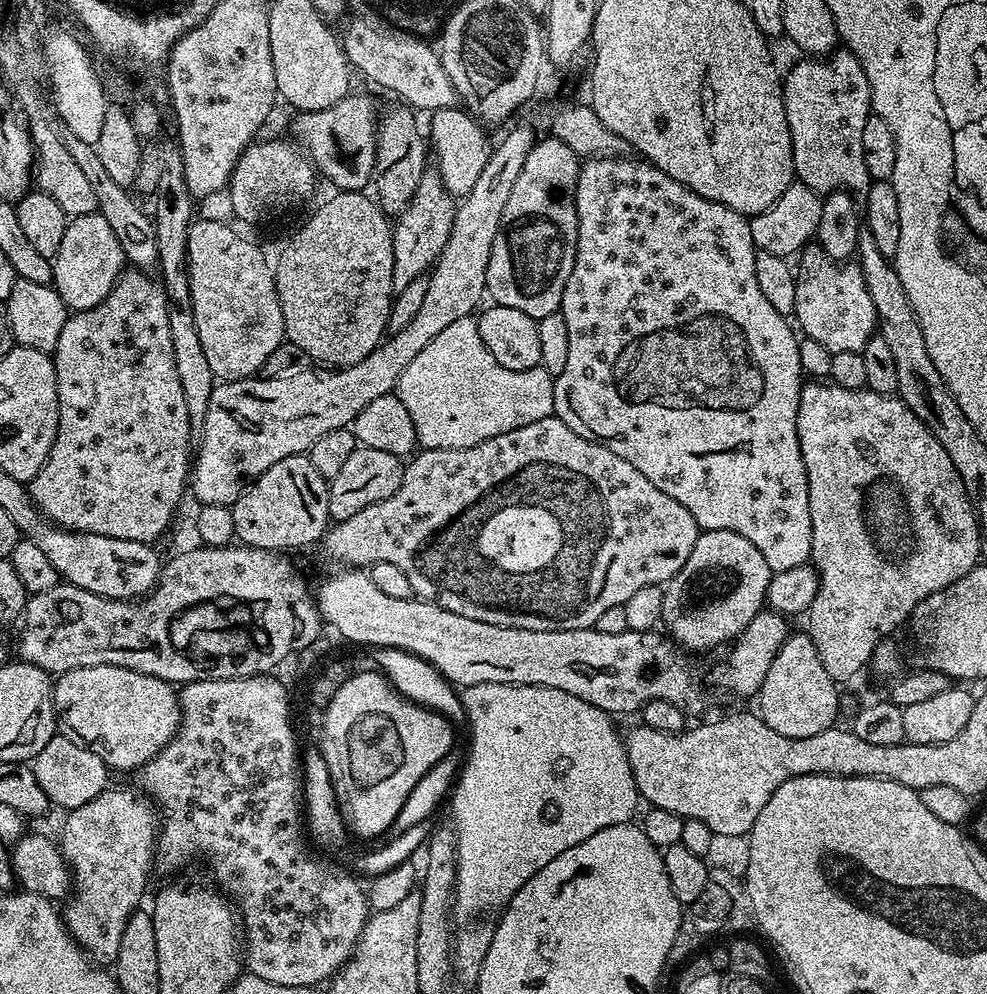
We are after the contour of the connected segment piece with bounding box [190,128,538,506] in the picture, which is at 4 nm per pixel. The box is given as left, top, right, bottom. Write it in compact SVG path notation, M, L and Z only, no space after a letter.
M512 128L501 138L500 145L497 143L493 147L486 167L483 168L481 176L475 180L470 194L459 197L450 238L446 238L442 254L430 269L426 295L418 314L414 314L414 319L404 329L391 333L373 352L362 358L362 362L339 370L309 370L269 380L249 378L217 383L215 390L210 394L210 406L206 406L204 433L198 437L198 451L195 453L194 467L190 472L190 492L200 499L201 505L235 504L236 499L244 493L244 489L263 472L270 470L274 462L282 462L282 458L287 456L305 455L312 449L314 442L322 438L322 434L330 434L330 430L349 427L356 419L356 415L366 406L370 406L370 402L374 402L374 398L389 395L395 389L402 370L406 370L406 366L414 362L414 358L441 330L446 330L450 322L458 322L458 318L472 316L481 307L480 299L485 299L488 286L492 243L500 229L502 210L506 210L510 190L514 190L514 182L518 182L518 174L522 174L522 166L526 166L526 154L530 154L537 139L537 133L532 133L528 128Z

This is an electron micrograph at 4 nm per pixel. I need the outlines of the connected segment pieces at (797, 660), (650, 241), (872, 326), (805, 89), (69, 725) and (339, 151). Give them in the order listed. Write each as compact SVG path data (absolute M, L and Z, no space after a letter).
M800 630L797 636L796 633L787 636L778 654L774 654L774 662L770 662L766 678L762 678L758 714L766 726L770 726L770 730L778 730L778 734L786 734L786 738L810 738L814 734L822 734L822 730L837 723L840 692L836 688L839 688L837 681L826 674L812 637L807 631Z
M623 155L598 156L585 159L580 166L576 183L578 242L574 270L570 270L570 278L566 278L566 290L562 290L559 310L566 318L570 347L566 367L552 381L554 415L566 422L574 434L582 434L582 438L596 444L605 444L618 454L618 458L626 458L626 462L646 474L646 478L650 478L662 494L670 494L674 502L682 502L682 506L694 514L694 522L698 522L703 531L734 530L734 534L742 534L742 538L758 546L762 558L766 558L773 572L794 570L794 566L802 566L812 559L808 479L798 442L800 389L806 383L798 362L800 340L793 325L785 316L778 314L774 306L770 306L758 287L758 277L754 274L754 258L758 249L746 217L694 194L694 190L682 186L682 182L674 182L674 178L643 159L624 159Z
M808 246L799 253L800 265L795 265L795 323L799 331L814 342L822 342L832 353L842 350L861 352L877 331L874 301L866 290L859 263L831 260L819 246Z
M847 50L833 51L823 58L800 59L804 60L782 76L795 179L819 194L841 190L867 193L870 177L866 158L862 158L862 130L873 110L866 70L862 70L860 59Z
M86 666L78 670L59 673L59 675L55 677L52 686L52 705L56 711L56 726L59 735L70 738L70 742L85 744L91 752L98 754L98 758L102 758L102 762L109 770L116 771L117 768L120 772L126 772L130 768L132 768L131 770L138 770L145 762L153 760L153 758L171 742L173 734L177 728L180 727L180 701L178 699L177 689L166 680L159 680L153 676L147 676L146 674L138 674L134 670L126 670L122 666Z
M349 94L326 110L297 111L295 115L291 139L303 149L315 171L323 179L325 176L333 184L333 189L342 192L367 189L376 171L378 111L376 112L375 102L368 96Z

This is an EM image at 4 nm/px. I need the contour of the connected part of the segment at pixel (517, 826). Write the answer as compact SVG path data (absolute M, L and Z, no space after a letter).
M482 682L475 684L469 688L463 689L462 699L464 703L464 714L466 724L472 727L472 749L468 752L468 760L463 761L462 767L458 773L458 779L454 784L454 791L450 796L450 804L452 800L452 820L454 831L456 833L456 883L454 885L454 904L461 908L464 912L488 912L491 908L500 910L507 905L512 899L512 895L524 885L525 882L538 870L542 870L542 866L546 866L546 862L554 862L554 858L558 858L558 854L562 854L565 850L570 850L570 846L578 846L578 842L586 842L586 838L590 838L590 834L598 834L598 830L602 830L606 826L618 826L619 824L627 824L633 819L632 816L636 812L636 804L641 803L640 794L636 791L636 783L634 782L634 774L630 770L630 762L628 755L624 749L624 741L621 733L616 733L616 728L612 725L613 717L601 710L598 706L590 706L590 702L582 702L582 698L574 698L574 694L566 694L566 690L554 690L553 688L543 688L542 686L530 686L529 684L499 684L498 682Z

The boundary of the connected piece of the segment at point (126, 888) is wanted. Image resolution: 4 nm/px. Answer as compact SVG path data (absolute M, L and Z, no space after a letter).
M109 787L98 798L90 798L86 806L78 806L67 813L64 829L58 835L58 847L72 874L70 895L62 908L62 919L79 948L100 966L113 963L122 940L124 923L141 907L148 871L154 868L154 853L158 835L158 812L153 803L135 791Z

